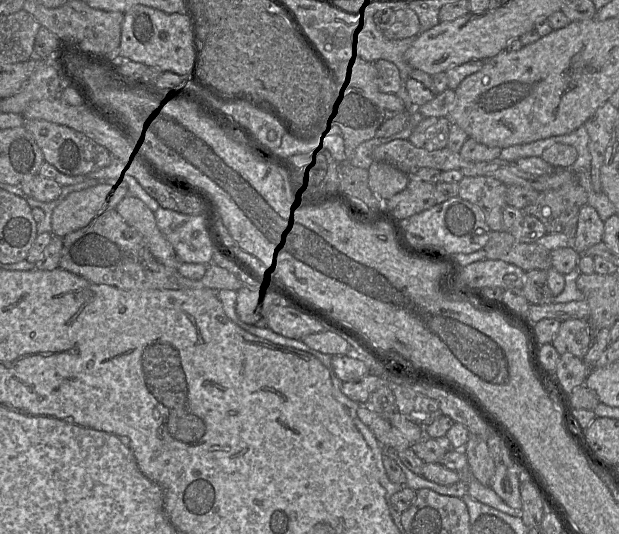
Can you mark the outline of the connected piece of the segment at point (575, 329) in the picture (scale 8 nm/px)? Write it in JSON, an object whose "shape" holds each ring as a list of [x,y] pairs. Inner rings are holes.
{"shape":[[[568,319],[561,322],[552,341],[559,355],[570,353],[583,359],[591,345],[592,328],[586,320]]]}

